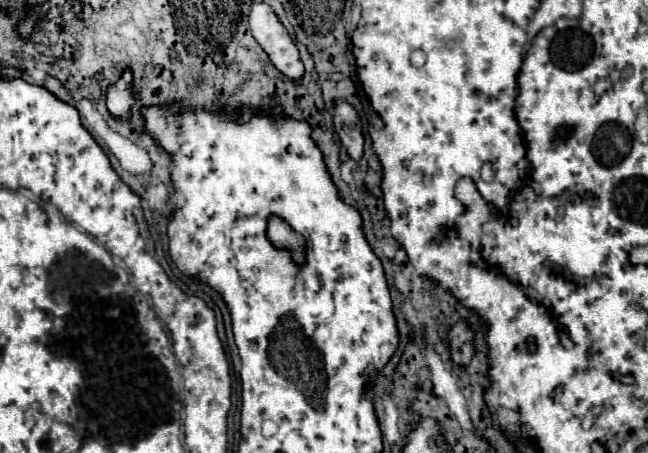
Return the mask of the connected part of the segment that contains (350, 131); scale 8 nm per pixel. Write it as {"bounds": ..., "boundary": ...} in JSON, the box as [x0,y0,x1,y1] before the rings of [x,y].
{"bounds":[334,102,364,160],"boundary":[[[342,102],[342,104],[336,106],[334,128],[336,128],[342,144],[346,146],[350,158],[360,160],[362,150],[364,150],[364,136],[362,136],[360,116],[358,116],[358,112],[356,112],[356,108],[352,104]]]}

